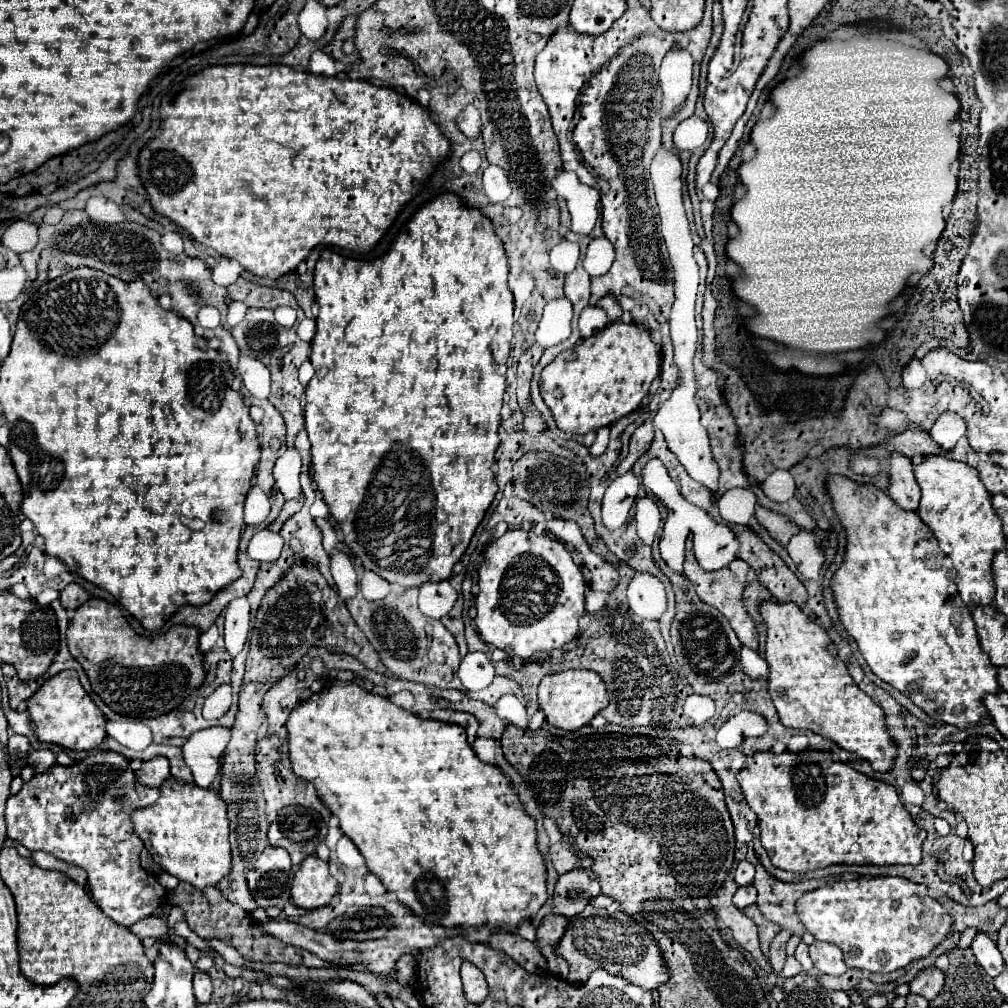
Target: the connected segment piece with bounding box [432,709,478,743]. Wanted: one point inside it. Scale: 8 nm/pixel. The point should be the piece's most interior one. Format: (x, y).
(469, 723)

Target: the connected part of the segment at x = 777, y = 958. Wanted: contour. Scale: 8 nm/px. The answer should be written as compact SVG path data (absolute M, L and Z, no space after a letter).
M780 931L780 933L774 937L772 945L770 945L768 959L770 959L770 963L772 963L772 967L774 967L776 973L780 973L782 967L784 967L784 961L786 961L786 941L788 941L788 939L790 939L790 935L784 933L784 931Z

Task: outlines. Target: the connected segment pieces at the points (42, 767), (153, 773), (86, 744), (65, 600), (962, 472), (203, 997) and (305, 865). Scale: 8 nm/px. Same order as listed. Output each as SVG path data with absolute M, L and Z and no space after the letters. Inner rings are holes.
M38 749L28 753L28 763L34 765L36 771L46 771L50 765L56 763L56 755L50 749Z
M154 757L136 771L136 779L146 787L160 787L170 777L170 765L166 757Z
M62 671L44 681L44 685L28 699L28 711L40 741L58 743L74 751L88 751L96 749L106 739L106 717L80 685L76 671Z
M70 583L66 585L62 591L60 591L60 603L66 607L66 609L76 609L80 607L84 601L88 599L88 593L82 585L78 583Z
M942 455L922 457L922 461L912 467L922 491L918 515L940 541L940 549L952 559L962 601L966 605L992 605L994 585L990 563L996 549L1004 547L1004 533L1000 517L992 509L990 493L984 489L978 471L968 463L946 459Z
M196 971L194 975L194 995L198 1003L208 1003L212 995L212 977L208 973Z
M316 855L306 857L292 879L292 903L302 909L318 909L330 903L338 881L330 875L328 863Z

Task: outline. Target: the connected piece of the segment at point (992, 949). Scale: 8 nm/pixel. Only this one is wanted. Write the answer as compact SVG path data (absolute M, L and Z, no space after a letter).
M982 931L976 933L976 937L972 941L972 951L974 951L978 963L984 967L984 971L990 977L996 977L1000 971L1004 971L1002 955L1000 955L996 943L986 933L982 933Z

